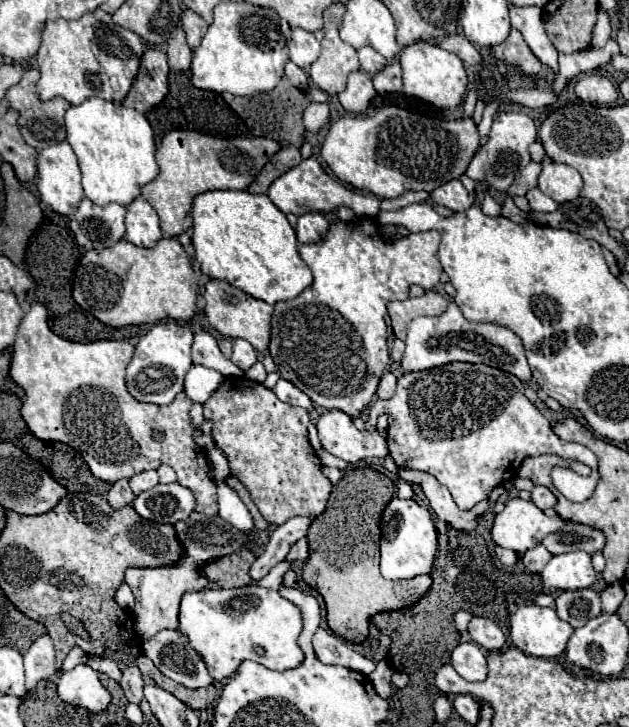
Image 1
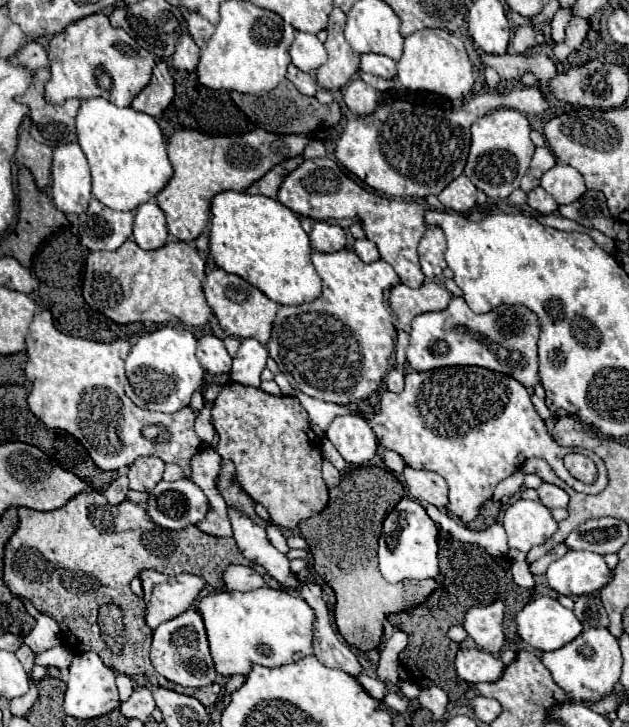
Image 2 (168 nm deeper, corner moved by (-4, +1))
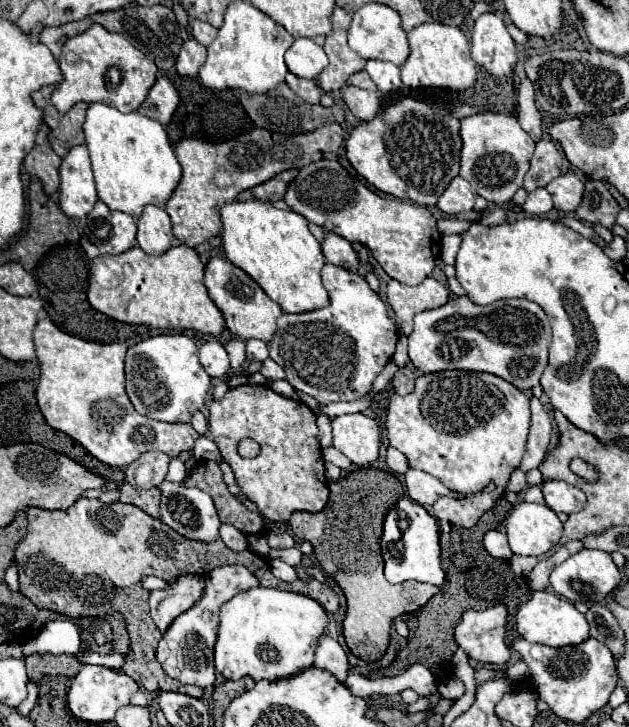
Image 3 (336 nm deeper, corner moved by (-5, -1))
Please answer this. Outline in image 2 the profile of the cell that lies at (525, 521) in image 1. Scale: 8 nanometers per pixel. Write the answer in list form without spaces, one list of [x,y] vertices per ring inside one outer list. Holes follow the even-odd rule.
[[[522,498],[504,512],[502,524],[508,534],[508,546],[522,552],[544,544],[558,530],[558,522],[542,502]]]

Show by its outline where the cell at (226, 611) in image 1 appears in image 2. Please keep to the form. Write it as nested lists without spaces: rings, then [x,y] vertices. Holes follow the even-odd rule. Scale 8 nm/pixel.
[[[268,586],[250,590],[250,592],[214,592],[198,600],[196,608],[200,610],[204,624],[206,624],[216,672],[226,678],[234,674],[248,674],[254,664],[274,668],[274,666],[298,662],[300,658],[312,654],[314,610],[308,606],[308,602],[300,594],[288,594],[284,590],[274,590]]]

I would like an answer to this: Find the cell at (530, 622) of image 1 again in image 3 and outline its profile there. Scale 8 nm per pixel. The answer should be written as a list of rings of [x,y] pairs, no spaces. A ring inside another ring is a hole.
[[[535,590],[531,600],[519,608],[517,632],[529,642],[539,642],[539,644],[553,646],[553,648],[575,646],[589,638],[589,626],[587,626],[585,616],[581,612],[577,612],[569,600],[559,598],[557,594],[553,594],[549,590]]]

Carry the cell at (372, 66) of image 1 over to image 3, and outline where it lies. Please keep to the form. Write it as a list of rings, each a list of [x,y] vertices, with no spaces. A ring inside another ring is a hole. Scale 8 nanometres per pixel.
[[[367,60],[365,70],[369,72],[371,80],[377,84],[381,92],[393,92],[401,88],[401,70],[393,62]]]

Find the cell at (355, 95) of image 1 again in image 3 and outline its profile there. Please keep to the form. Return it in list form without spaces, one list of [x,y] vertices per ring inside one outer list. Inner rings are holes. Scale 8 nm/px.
[[[347,84],[341,90],[341,94],[343,94],[347,108],[357,118],[373,120],[377,116],[379,106],[381,106],[381,92],[371,92],[371,90],[363,90],[363,88],[355,88],[355,86]]]

